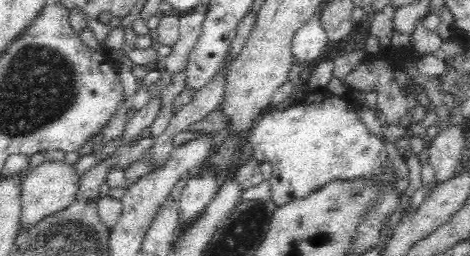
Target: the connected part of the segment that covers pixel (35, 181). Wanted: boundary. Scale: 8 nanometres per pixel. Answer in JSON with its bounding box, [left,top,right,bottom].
[18,161,78,232]

